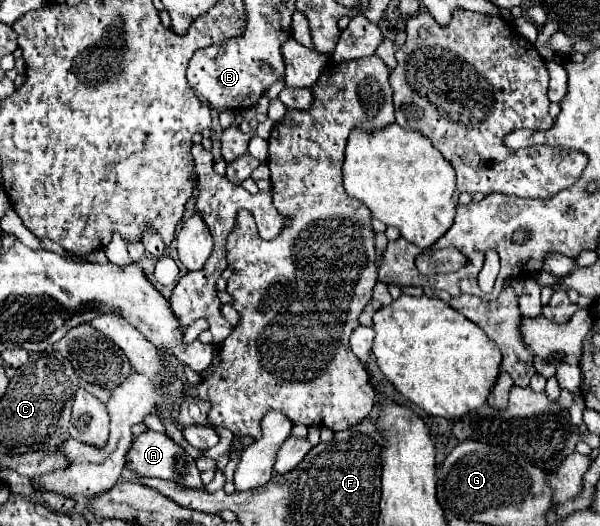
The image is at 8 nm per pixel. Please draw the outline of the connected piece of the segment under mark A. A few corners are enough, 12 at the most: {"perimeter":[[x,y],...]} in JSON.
{"perimeter":[[164,432],[134,436],[126,470],[204,488],[194,460]]}

